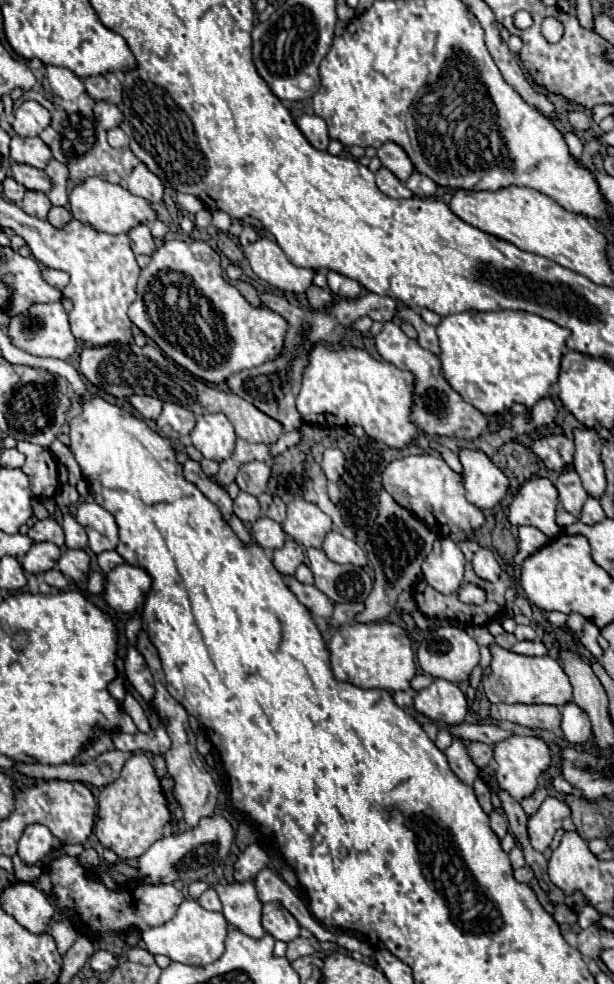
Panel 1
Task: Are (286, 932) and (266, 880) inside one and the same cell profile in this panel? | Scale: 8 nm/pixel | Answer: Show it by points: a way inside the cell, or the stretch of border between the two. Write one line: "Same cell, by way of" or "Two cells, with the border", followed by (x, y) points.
Two cells, with the border (263, 904), (272, 901), (280, 902), (294, 916), (294, 919), (298, 921), (301, 928)

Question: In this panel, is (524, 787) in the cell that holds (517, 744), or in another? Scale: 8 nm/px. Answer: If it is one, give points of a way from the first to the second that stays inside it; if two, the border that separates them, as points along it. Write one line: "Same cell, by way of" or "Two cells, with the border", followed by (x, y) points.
Same cell, by way of (525, 771)

